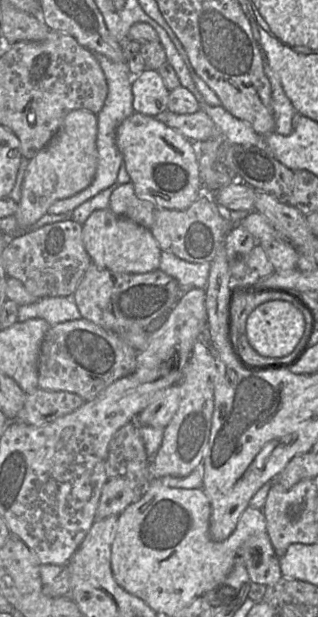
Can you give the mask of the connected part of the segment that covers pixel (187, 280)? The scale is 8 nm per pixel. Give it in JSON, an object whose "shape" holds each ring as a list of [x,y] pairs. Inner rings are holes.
{"shape":[[[162,251],[159,268],[176,279],[184,294],[192,288],[204,288],[207,285],[210,263],[192,263],[183,260],[171,252]]]}

